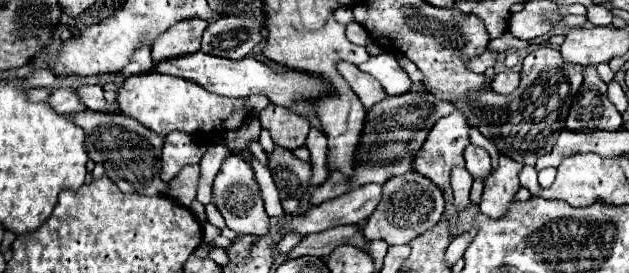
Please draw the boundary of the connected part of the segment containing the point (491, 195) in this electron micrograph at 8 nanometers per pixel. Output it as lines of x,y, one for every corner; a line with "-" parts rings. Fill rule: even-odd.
500,154
498,170
492,172
484,184
482,202
480,202
482,214
494,220
506,216
508,206
514,202
514,196
520,190
520,182
518,182
520,170
522,170
522,164
508,160
508,156

